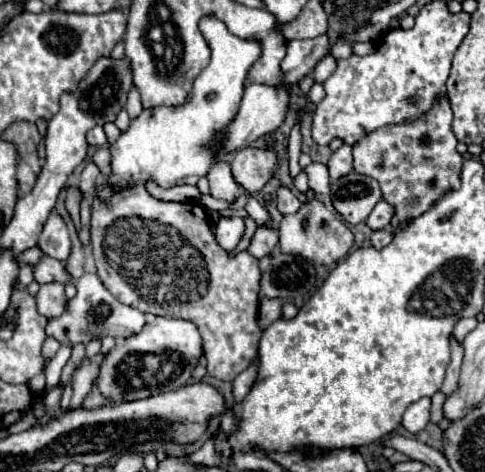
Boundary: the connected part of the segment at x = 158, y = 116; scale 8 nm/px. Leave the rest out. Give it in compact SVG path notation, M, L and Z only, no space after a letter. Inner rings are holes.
M203 18L201 20L201 32L207 40L207 44L211 46L211 62L205 70L201 70L201 74L197 76L195 84L193 84L193 92L189 94L187 102L183 106L177 106L177 108L167 108L167 106L159 106L159 108L153 108L153 110L143 110L129 126L127 132L123 132L117 142L111 146L111 156L113 156L113 162L111 162L111 174L105 178L105 182L101 184L95 184L95 194L103 200L107 200L111 196L111 188L113 186L119 186L119 184L129 184L129 186L135 186L139 182L147 182L147 180L153 180L161 186L177 186L177 184L197 184L199 178L203 178L209 170L209 166L215 162L215 156L213 156L213 146L215 146L215 132L225 128L237 108L239 108L239 102L241 102L241 96L243 96L243 80L247 76L247 70L249 66L259 58L261 54L261 46L253 40L239 40L237 36L233 36L231 32L227 32L225 24L219 22L217 18ZM207 94L215 94L213 100L207 98Z

